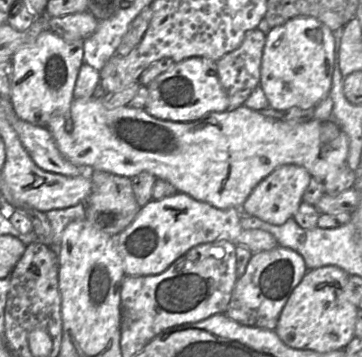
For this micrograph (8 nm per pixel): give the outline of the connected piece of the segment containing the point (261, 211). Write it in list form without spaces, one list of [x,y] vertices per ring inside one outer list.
[[[285,164],[273,170],[251,192],[240,211],[274,225],[282,225],[292,218],[303,199],[312,176],[308,170],[295,164]]]

